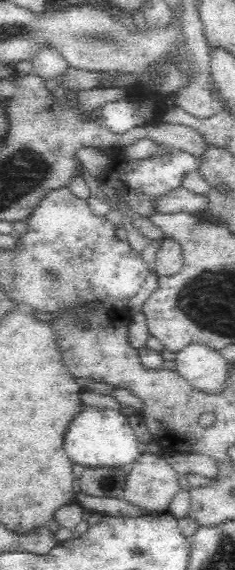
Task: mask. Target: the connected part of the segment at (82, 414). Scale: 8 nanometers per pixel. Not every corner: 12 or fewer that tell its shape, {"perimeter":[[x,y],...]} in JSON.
{"perimeter":[[82,407],[64,451],[88,467],[134,465],[138,437],[110,407]]}

